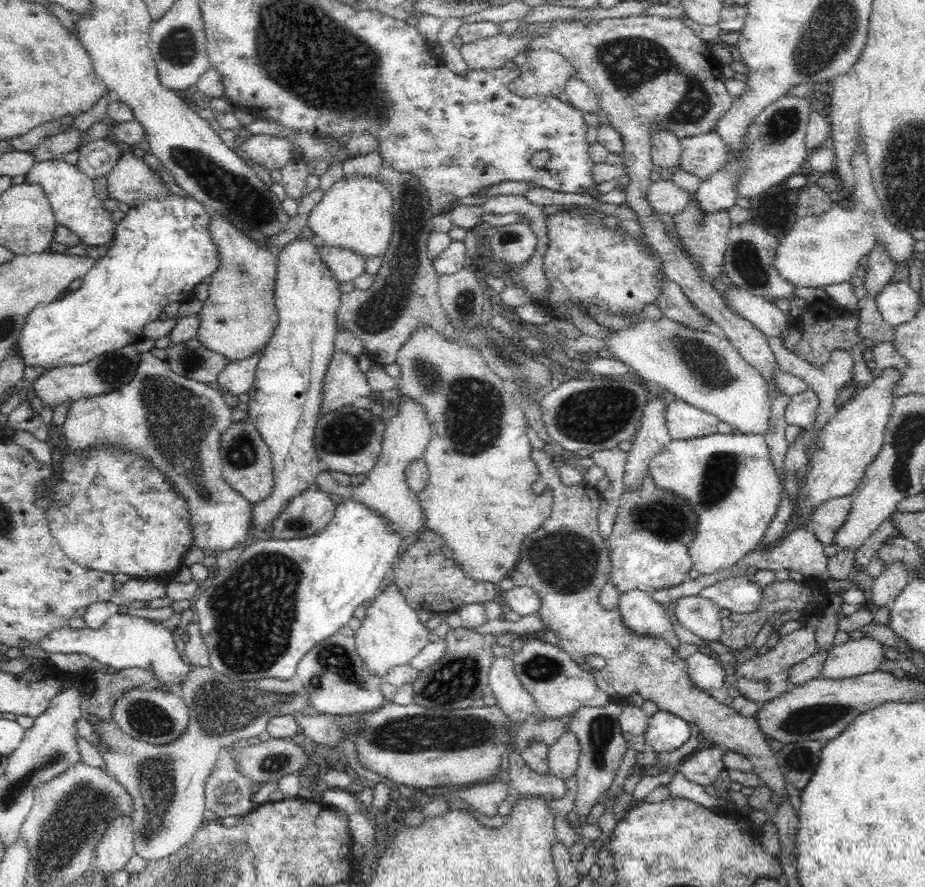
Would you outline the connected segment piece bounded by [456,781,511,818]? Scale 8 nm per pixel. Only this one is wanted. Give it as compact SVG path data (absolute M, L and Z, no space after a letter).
M492 781L457 789L458 795L464 802L474 806L482 816L494 818L498 814L498 807L509 795L510 786L500 781Z

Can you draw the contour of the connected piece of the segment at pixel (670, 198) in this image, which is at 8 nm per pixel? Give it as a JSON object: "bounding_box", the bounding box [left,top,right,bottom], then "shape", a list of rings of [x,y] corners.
{"bounding_box":[646,179,690,217],"shape":[[[660,179],[650,184],[646,197],[657,212],[674,217],[686,206],[690,193],[672,180]]]}

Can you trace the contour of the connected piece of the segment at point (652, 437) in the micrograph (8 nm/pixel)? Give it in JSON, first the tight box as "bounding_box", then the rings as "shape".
{"bounding_box":[625,397,673,489],"shape":[[[654,397],[644,407],[641,423],[630,440],[632,448],[625,460],[625,489],[639,488],[638,484],[642,484],[642,478],[649,472],[650,460],[673,440],[668,433],[666,419],[662,416],[662,408],[666,408],[666,404],[666,401]]]}

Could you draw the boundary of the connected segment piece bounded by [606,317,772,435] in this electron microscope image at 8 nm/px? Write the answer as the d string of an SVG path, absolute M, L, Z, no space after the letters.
M666 317L662 320L653 320L648 318L644 319L644 322L638 322L638 324L628 324L622 328L622 332L612 332L610 338L606 340L606 346L610 348L610 353L608 354L612 358L616 358L618 361L622 361L626 366L636 370L638 374L643 378L644 381L657 384L664 388L672 394L676 394L677 398L682 398L682 400L688 402L688 404L694 405L696 408L702 409L704 412L709 412L714 416L718 417L719 422L727 422L734 428L735 431L744 434L761 434L764 435L768 432L768 418L771 414L771 403L770 395L768 395L768 387L766 387L766 380L758 372L758 369L754 368L748 361L742 358L742 355L733 347L733 344L727 338L716 338L714 333L710 334L710 330L706 329L702 332L696 332L696 330L688 330L688 327L684 328L681 323L676 324L672 322L672 319Z

